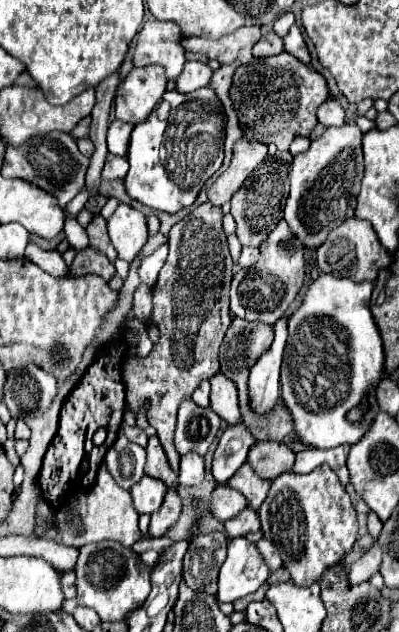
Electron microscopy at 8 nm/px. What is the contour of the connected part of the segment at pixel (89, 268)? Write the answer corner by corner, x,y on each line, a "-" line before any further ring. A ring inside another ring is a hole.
84,248
76,254
72,266
70,266
70,274
74,276
86,276
86,274
98,274
104,280
110,280
116,274
114,264
100,252
92,250
92,248

